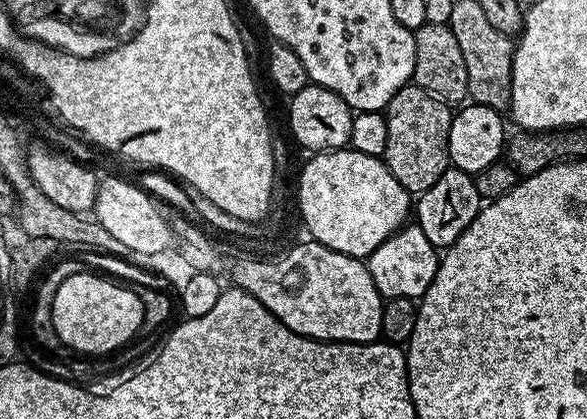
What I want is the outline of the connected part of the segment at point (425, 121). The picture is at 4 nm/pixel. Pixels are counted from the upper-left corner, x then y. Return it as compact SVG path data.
M407 84L398 89L396 96L392 96L384 113L388 124L388 144L384 155L386 166L392 172L392 176L396 176L396 180L400 180L402 187L412 196L420 195L428 188L432 188L432 184L436 184L436 180L440 180L440 176L444 176L446 170L451 169L448 152L451 107L439 97L425 91L424 88L415 84Z

